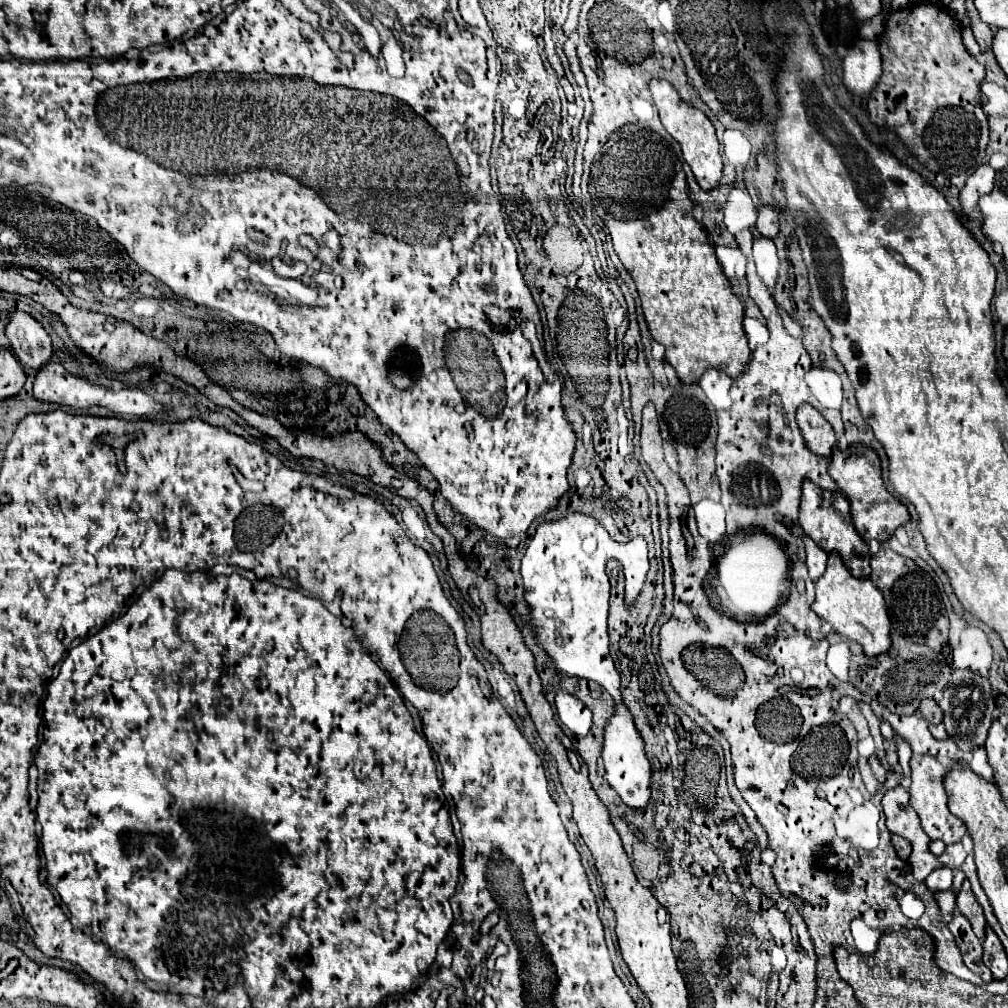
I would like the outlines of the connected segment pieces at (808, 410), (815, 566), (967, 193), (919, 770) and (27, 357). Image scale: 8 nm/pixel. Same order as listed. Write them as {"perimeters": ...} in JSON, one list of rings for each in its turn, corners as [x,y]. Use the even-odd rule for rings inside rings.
{"perimeters":[[[[803,403],[797,409],[797,423],[799,423],[799,429],[801,429],[809,449],[815,451],[817,455],[829,457],[835,447],[835,441],[837,441],[829,421],[815,407]]],[[[803,537],[803,541],[805,541],[805,551],[807,551],[809,575],[811,575],[813,581],[817,581],[817,579],[825,573],[825,567],[827,567],[827,553],[825,553],[817,543],[813,543],[813,539]]],[[[991,165],[977,167],[977,171],[967,179],[965,187],[961,189],[961,197],[959,197],[965,215],[971,215],[979,197],[993,189],[993,181],[995,181],[995,169]]],[[[913,755],[911,759],[911,805],[921,817],[921,827],[929,835],[929,839],[939,839],[943,843],[959,843],[967,833],[967,827],[961,819],[951,815],[947,809],[947,793],[943,787],[943,779],[947,775],[947,767],[943,767],[933,755]]],[[[19,311],[10,315],[7,337],[15,357],[25,367],[39,369],[50,361],[53,354],[51,339],[31,315]]]]}

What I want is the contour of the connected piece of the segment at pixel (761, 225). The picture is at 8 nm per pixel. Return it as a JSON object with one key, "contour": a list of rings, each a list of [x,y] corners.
{"contour":[[[759,207],[757,213],[759,213],[757,223],[755,223],[757,231],[763,237],[769,237],[769,239],[777,237],[777,233],[779,233],[779,217],[777,217],[777,211],[773,207]]]}

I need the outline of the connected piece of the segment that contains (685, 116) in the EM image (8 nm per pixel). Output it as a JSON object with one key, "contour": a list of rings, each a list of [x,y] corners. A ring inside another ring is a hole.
{"contour":[[[653,79],[653,81],[649,83],[649,91],[651,91],[651,95],[653,95],[655,107],[659,109],[659,117],[661,117],[663,127],[669,131],[669,135],[671,135],[673,139],[679,141],[681,151],[683,151],[683,157],[685,157],[685,161],[691,165],[697,183],[699,183],[705,191],[717,187],[719,181],[721,181],[723,163],[721,163],[721,155],[719,155],[719,143],[717,143],[717,137],[715,137],[715,127],[713,127],[713,123],[709,121],[709,117],[707,117],[703,111],[699,111],[699,109],[691,107],[689,103],[685,103],[669,81]]]}

